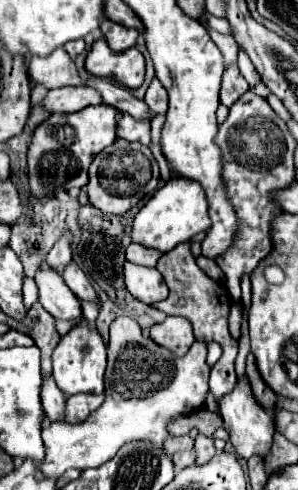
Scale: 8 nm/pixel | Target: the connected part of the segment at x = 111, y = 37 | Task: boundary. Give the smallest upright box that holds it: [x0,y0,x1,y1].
[101,20,139,52]

